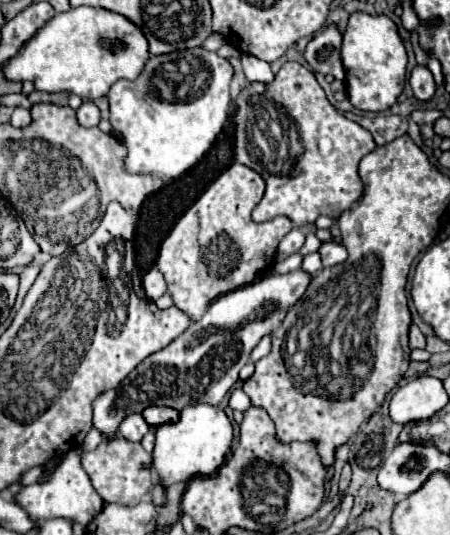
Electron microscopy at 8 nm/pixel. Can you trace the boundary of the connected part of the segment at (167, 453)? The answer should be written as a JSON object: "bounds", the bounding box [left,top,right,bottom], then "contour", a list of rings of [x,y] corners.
{"bounds":[149,403,233,489],"contour":[[[205,403],[185,407],[179,413],[177,423],[157,427],[155,449],[151,455],[153,459],[149,469],[157,475],[157,483],[163,489],[169,489],[175,483],[187,483],[191,477],[211,477],[227,461],[231,443],[233,443],[233,427],[223,409],[207,407]]]}

